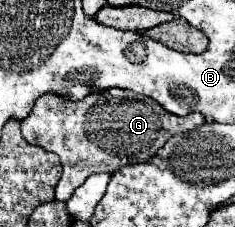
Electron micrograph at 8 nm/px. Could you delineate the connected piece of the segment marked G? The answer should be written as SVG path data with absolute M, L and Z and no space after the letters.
M109 88L77 102L43 94L31 114L21 122L21 130L29 144L51 150L61 158L63 178L57 182L55 200L69 200L73 190L81 186L87 176L97 172L113 174L119 168L149 162L171 136L195 130L203 122L205 118L199 112L179 118L169 114L153 98L123 88Z

